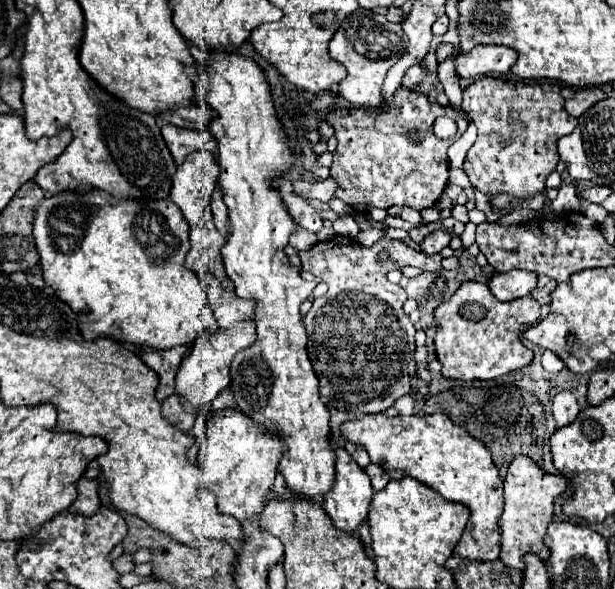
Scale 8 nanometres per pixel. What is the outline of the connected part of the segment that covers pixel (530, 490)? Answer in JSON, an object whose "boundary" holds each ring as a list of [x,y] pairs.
{"boundary":[[[513,458],[505,476],[505,510],[501,516],[501,560],[509,568],[523,570],[525,554],[537,554],[543,562],[549,558],[549,548],[543,542],[547,526],[553,522],[555,498],[567,490],[567,478],[543,472],[531,458]]]}

